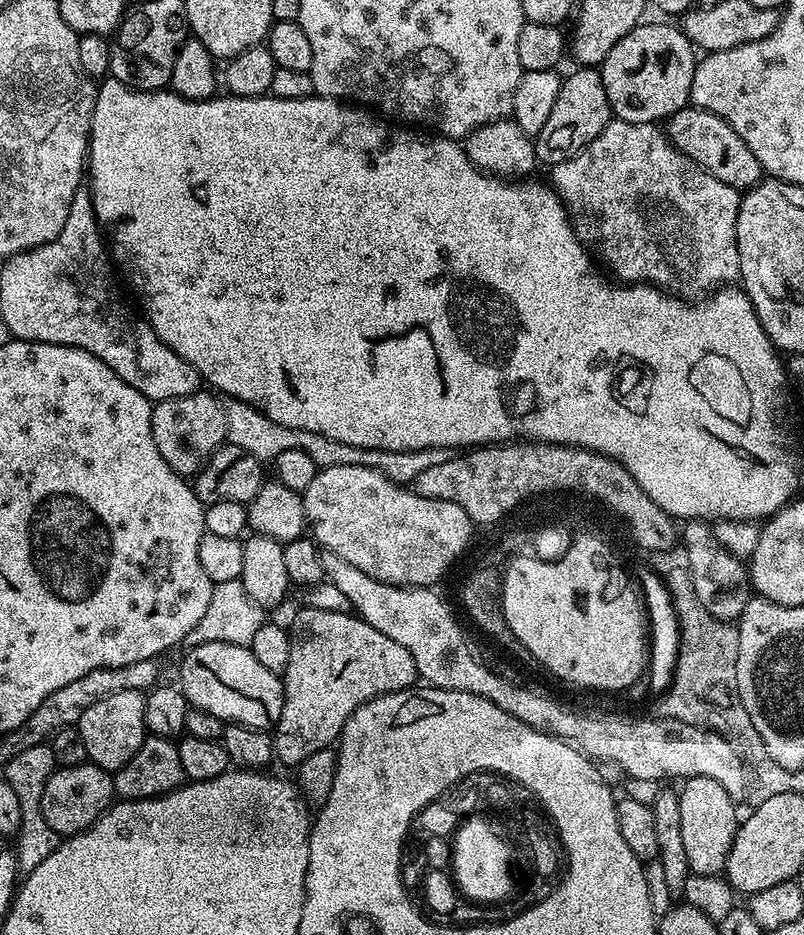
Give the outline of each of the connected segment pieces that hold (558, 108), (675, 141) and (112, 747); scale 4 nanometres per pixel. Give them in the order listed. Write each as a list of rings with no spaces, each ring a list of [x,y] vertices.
[[[576,66],[569,76],[565,75],[560,82],[558,99],[554,102],[554,111],[546,121],[546,126],[534,138],[536,159],[541,165],[551,166],[574,158],[613,120],[610,98],[606,98],[606,86],[602,86],[599,67]]]
[[[689,106],[669,116],[663,125],[664,135],[686,158],[690,158],[702,170],[714,174],[718,182],[734,186],[738,190],[747,190],[760,183],[762,169],[758,158],[750,154],[746,142],[738,137],[734,128],[725,119],[704,108]]]
[[[118,690],[118,694],[110,694],[94,702],[94,706],[90,706],[86,714],[82,714],[78,727],[91,763],[106,769],[107,772],[115,773],[117,768],[134,758],[146,735],[144,697],[145,693],[138,690]]]

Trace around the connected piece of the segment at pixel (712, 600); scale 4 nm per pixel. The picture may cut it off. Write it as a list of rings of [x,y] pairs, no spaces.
[[[687,521],[680,532],[682,547],[687,554],[688,569],[694,584],[698,602],[714,614],[714,618],[729,622],[739,621],[750,595],[750,572],[745,561],[739,560],[712,533],[712,524],[702,521]]]

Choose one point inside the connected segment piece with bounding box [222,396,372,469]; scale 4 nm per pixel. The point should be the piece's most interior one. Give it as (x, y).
(250, 429)

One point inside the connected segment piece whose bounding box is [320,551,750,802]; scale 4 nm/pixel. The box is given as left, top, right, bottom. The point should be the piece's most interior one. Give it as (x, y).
(416, 617)

